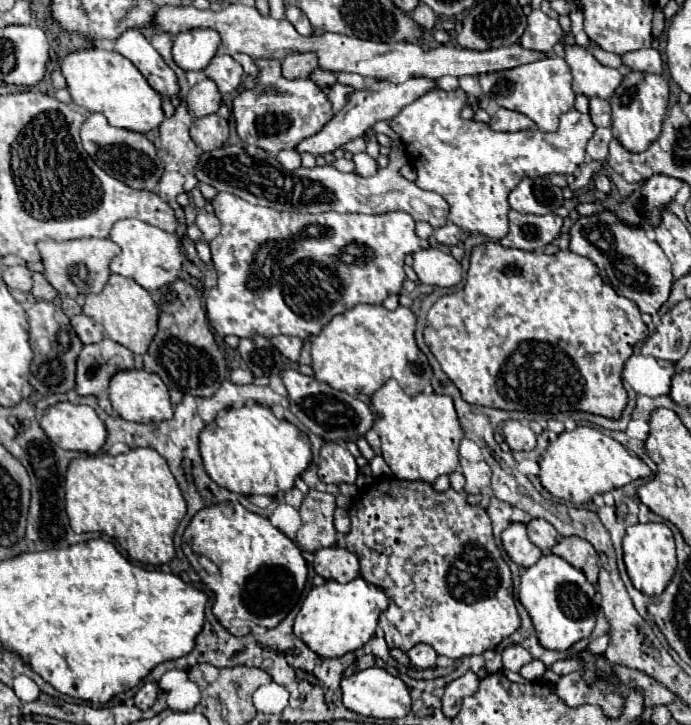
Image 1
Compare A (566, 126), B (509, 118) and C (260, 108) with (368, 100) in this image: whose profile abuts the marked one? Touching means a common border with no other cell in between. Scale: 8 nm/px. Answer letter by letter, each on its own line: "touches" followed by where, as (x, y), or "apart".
A: touches (411, 102)
B: apart
C: touches (314, 133)

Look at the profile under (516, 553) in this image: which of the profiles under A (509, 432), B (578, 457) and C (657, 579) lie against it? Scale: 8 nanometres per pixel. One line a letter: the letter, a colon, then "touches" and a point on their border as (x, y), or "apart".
A: apart
B: apart
C: apart

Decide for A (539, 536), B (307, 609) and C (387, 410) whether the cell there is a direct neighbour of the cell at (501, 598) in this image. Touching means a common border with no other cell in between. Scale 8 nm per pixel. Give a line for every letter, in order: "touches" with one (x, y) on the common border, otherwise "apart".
A: apart
B: touches (383, 593)
C: touches (409, 480)

